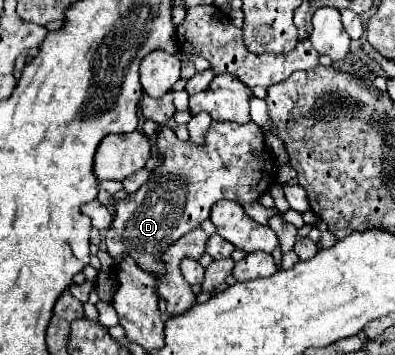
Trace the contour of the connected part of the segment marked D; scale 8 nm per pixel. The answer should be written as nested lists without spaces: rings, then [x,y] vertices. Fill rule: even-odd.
[[[229,121],[211,123],[205,141],[207,145],[201,149],[191,141],[179,141],[171,127],[159,131],[157,147],[165,155],[163,165],[151,171],[147,183],[137,193],[115,203],[113,225],[105,235],[107,251],[117,267],[121,257],[129,255],[153,275],[163,275],[161,251],[209,219],[213,203],[229,199],[245,205],[257,201],[275,183],[275,159],[269,155],[263,133],[253,121],[245,125]]]

